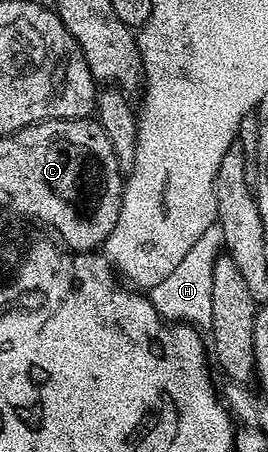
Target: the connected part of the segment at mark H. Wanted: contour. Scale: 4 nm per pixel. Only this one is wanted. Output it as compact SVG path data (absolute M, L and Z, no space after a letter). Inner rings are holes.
M212 224L203 230L202 237L194 243L187 255L175 266L171 274L163 278L158 286L149 290L152 304L162 317L169 322L192 324L199 330L210 329L212 319L212 271L218 256L224 249L223 228Z

